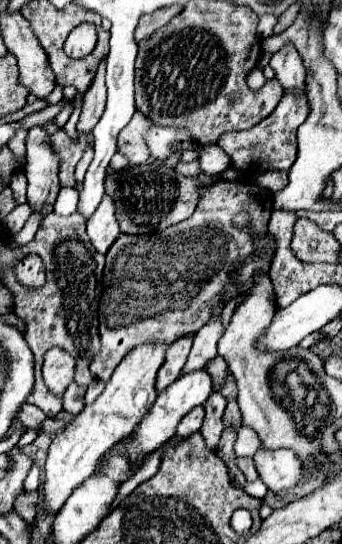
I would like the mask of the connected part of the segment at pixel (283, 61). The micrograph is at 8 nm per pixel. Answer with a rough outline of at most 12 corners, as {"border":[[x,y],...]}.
{"border":[[292,44],[272,54],[270,68],[286,92],[304,90],[306,68]]}

